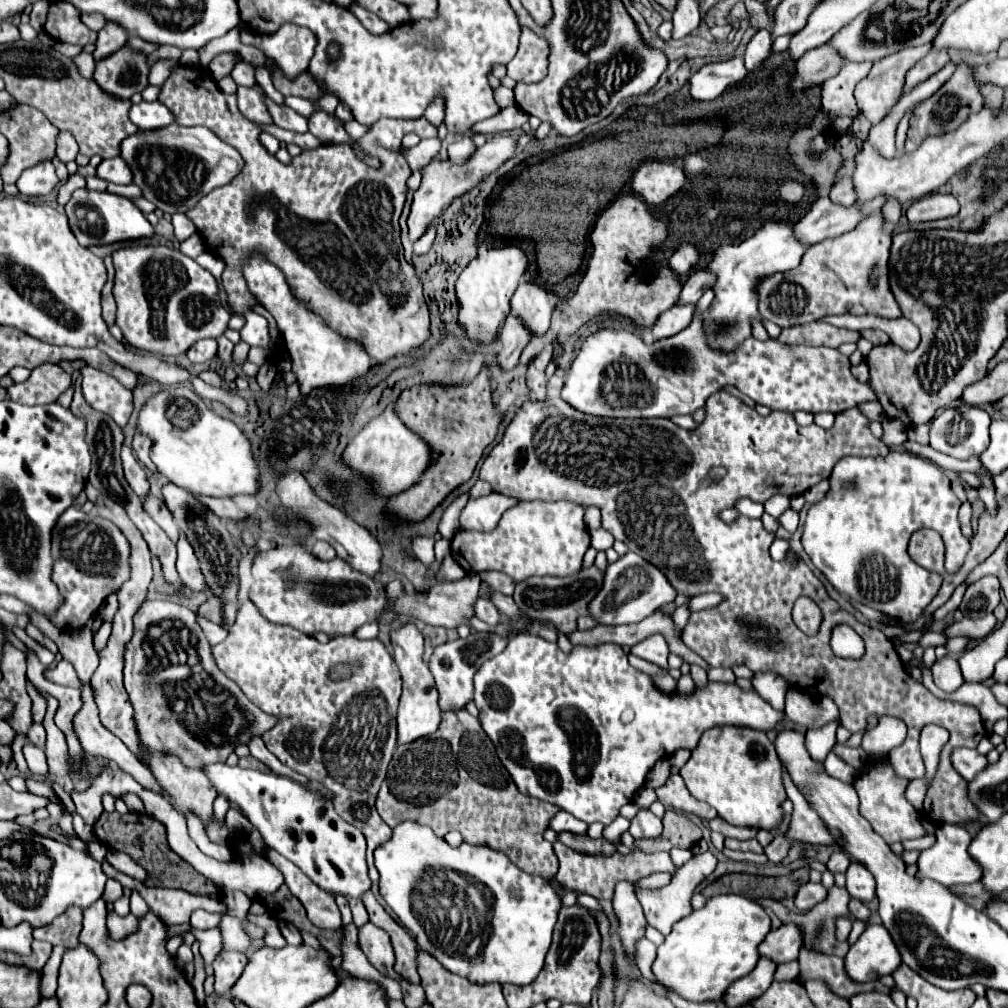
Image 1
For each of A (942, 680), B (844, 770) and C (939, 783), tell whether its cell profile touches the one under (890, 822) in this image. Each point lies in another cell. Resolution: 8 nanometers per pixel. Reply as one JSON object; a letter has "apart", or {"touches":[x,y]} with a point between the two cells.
{"A":"apart","B":{"touches":[856,777]},"C":{"touches":[897,775]}}

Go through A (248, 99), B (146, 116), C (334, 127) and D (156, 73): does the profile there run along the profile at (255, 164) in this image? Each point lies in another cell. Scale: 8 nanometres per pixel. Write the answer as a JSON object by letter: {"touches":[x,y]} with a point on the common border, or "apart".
{"A":{"touches":[242,112]},"B":{"touches":[167,108]},"C":{"touches":[339,143]},"D":{"touches":[169,74]}}

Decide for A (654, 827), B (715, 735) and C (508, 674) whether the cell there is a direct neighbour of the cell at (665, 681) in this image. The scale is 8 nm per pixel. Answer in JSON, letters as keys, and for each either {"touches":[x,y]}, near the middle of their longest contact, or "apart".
{"A":"apart","B":"apart","C":{"touches":[650,677]}}

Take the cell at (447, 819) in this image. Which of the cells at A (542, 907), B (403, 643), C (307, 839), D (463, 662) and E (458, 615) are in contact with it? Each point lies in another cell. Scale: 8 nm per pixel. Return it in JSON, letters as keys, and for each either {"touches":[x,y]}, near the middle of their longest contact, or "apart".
{"A":{"touches":[509,859]},"B":{"touches":[424,736]},"C":"apart","D":{"touches":[454,711]},"E":"apart"}

